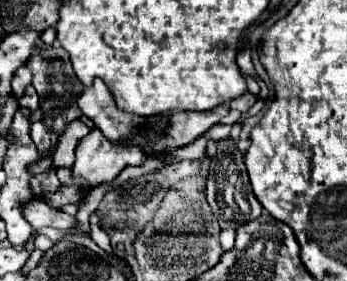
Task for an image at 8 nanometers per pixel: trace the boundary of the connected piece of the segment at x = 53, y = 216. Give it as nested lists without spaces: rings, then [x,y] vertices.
[[[34,198],[34,202],[26,202],[26,206],[22,206],[22,212],[34,230],[40,230],[46,226],[68,230],[74,226],[74,216],[68,216],[60,210],[50,208],[44,202],[44,198]]]

